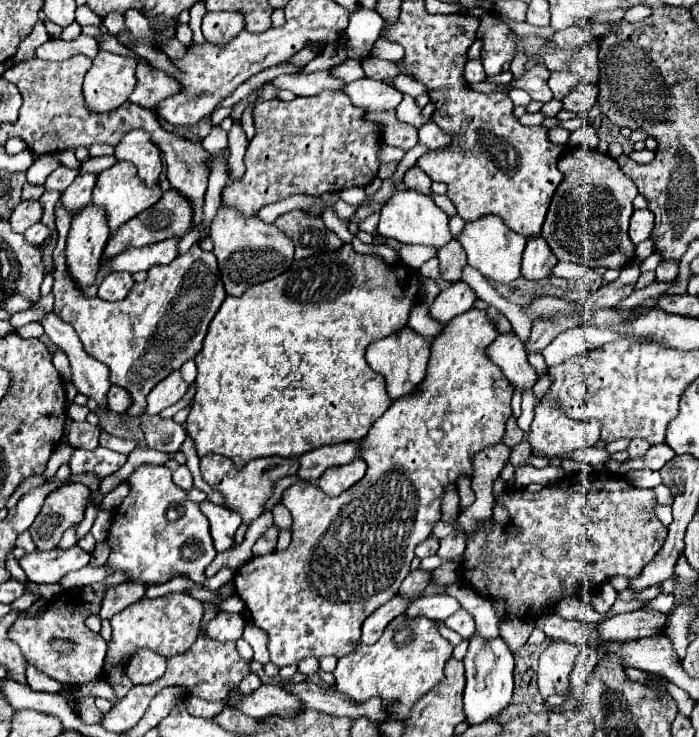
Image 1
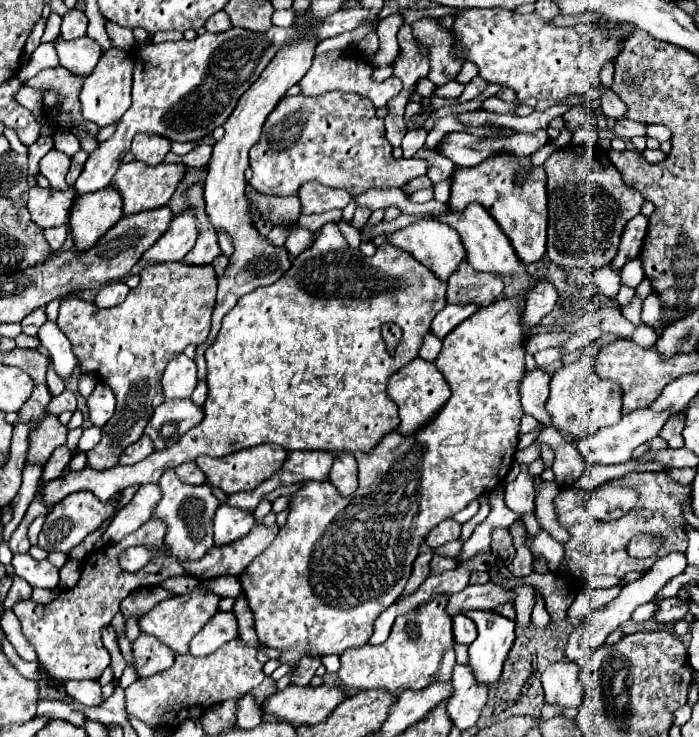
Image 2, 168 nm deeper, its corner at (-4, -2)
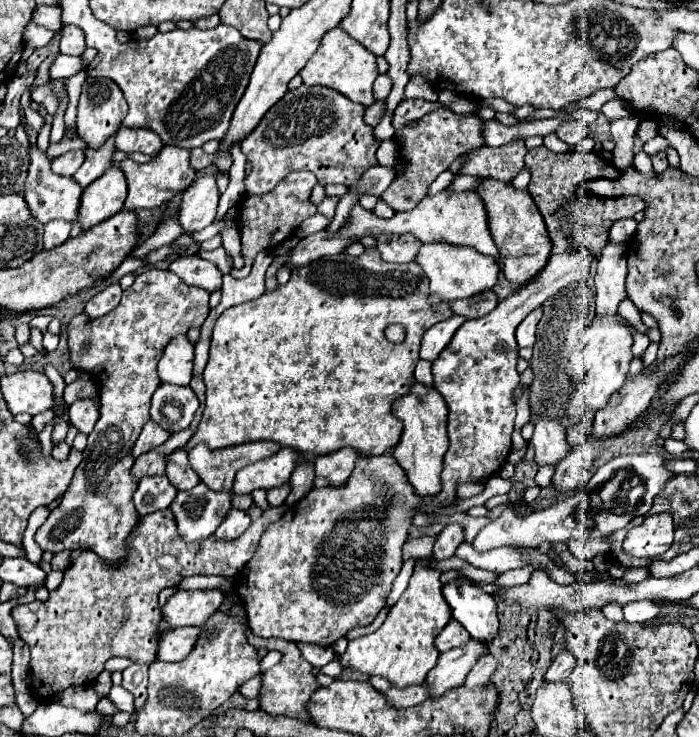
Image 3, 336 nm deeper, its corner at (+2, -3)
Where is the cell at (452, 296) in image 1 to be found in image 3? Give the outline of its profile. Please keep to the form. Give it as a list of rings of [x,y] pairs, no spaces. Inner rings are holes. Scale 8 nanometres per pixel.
[[[454,315],[450,317],[448,321],[442,321],[442,323],[436,323],[434,327],[430,327],[426,333],[424,333],[424,339],[422,339],[422,349],[420,349],[420,359],[426,359],[426,361],[434,361],[438,359],[438,355],[444,351],[444,347],[450,343],[452,335],[458,331],[458,327],[464,323],[466,319],[460,317],[460,315]]]

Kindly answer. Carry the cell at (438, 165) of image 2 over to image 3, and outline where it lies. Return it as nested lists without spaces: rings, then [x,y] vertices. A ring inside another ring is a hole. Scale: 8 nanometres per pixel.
[[[404,99],[394,113],[394,127],[398,131],[402,125],[406,125],[406,121],[418,121],[420,117],[440,107],[443,107],[443,104],[439,101],[430,103],[424,99]]]

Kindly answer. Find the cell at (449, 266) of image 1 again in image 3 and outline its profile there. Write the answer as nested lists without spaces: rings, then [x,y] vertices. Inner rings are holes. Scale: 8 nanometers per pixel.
[[[494,291],[490,293],[480,293],[468,299],[460,299],[460,301],[452,301],[450,307],[456,315],[462,315],[466,319],[476,319],[482,317],[486,313],[490,313],[494,307],[498,305],[498,297]]]

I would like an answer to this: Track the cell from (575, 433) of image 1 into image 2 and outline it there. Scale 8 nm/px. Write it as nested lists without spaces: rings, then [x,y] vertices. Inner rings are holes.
[[[592,346],[578,362],[560,368],[554,372],[550,380],[550,396],[546,400],[546,412],[550,414],[552,426],[562,434],[572,438],[578,444],[584,436],[600,430],[602,426],[618,424],[622,416],[622,402],[620,402],[620,388],[610,380],[600,380],[594,370],[598,348]]]

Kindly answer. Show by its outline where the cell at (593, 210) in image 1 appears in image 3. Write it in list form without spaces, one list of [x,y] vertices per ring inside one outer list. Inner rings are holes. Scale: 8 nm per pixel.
[[[544,145],[530,149],[524,157],[524,165],[530,171],[532,179],[528,185],[528,193],[534,199],[536,207],[540,209],[546,229],[552,239],[552,253],[566,253],[576,251],[580,247],[588,247],[592,253],[600,253],[604,245],[608,243],[608,231],[614,221],[622,217],[634,217],[638,211],[644,211],[646,203],[635,196],[622,196],[620,199],[602,199],[592,195],[588,198],[586,205],[578,201],[576,191],[578,185],[590,179],[618,179],[620,173],[614,169],[608,161],[604,161],[596,153],[562,153],[556,155],[548,151]],[[574,195],[574,201],[572,201]]]

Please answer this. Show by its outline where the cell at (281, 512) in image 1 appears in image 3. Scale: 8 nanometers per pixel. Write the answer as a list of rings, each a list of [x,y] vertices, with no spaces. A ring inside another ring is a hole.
[[[280,485],[278,489],[268,489],[268,503],[270,507],[280,507],[290,493],[290,485]]]

